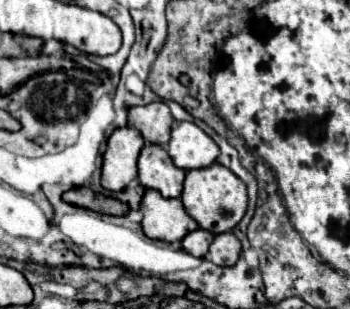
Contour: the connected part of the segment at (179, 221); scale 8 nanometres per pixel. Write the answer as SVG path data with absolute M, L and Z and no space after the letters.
M154 189L146 191L140 211L144 215L144 235L156 241L176 243L198 229L198 223L184 211L180 199L164 199Z

